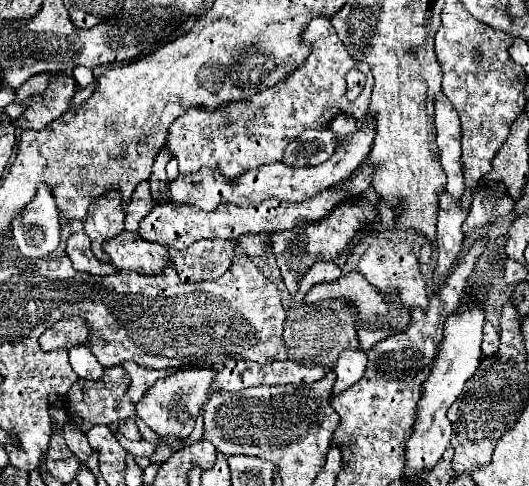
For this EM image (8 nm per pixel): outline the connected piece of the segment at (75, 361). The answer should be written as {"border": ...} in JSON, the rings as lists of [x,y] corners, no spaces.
{"border":[[[84,345],[70,349],[70,365],[76,371],[76,375],[82,379],[98,381],[104,373],[104,367],[98,363],[98,359],[92,355],[92,351]]]}

